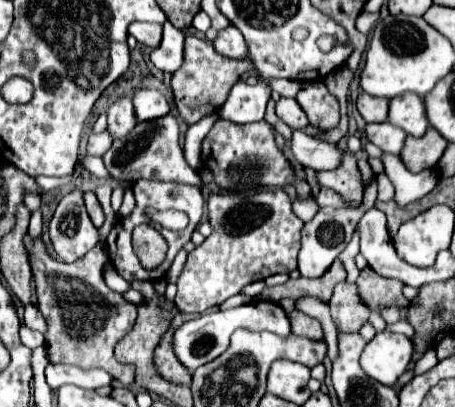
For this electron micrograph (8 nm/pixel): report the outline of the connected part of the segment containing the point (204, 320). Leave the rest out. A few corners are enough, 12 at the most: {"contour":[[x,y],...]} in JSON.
{"contour":[[273,301],[207,313],[175,331],[193,373],[231,345],[237,329],[293,335]]}

